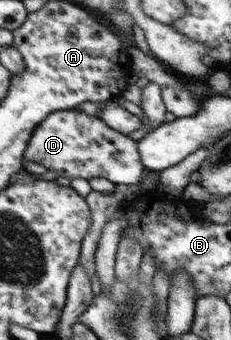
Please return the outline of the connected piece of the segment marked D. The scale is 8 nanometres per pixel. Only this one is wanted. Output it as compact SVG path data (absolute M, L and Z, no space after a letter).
M73 108L52 112L33 131L25 149L26 158L21 171L27 171L26 161L42 164L59 174L59 180L73 178L107 178L114 184L138 184L147 170L137 151L138 138L113 130L97 116L87 115Z

